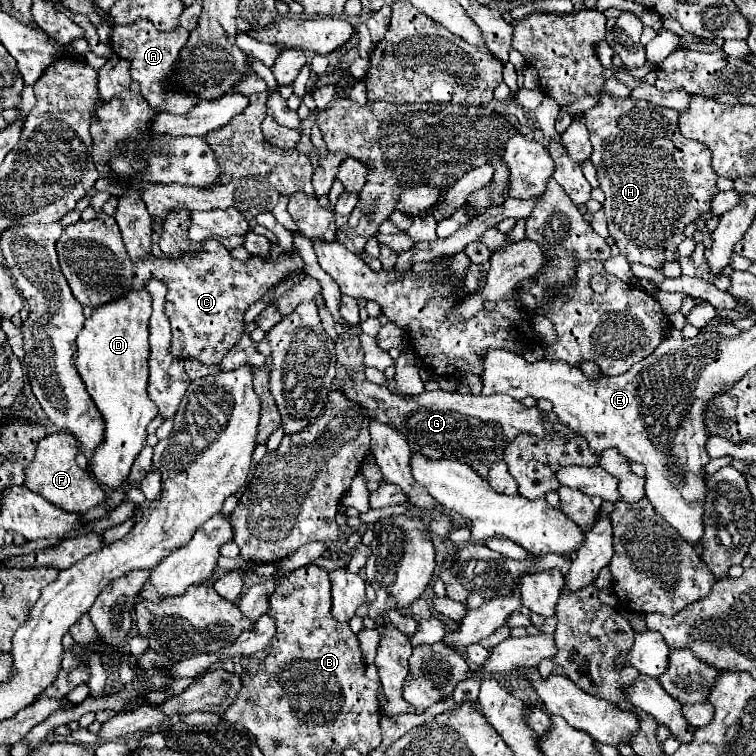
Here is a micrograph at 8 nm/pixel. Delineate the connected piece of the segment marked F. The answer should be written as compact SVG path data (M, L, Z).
M53 432L47 434L39 444L33 462L25 470L25 486L47 498L51 504L67 510L67 512L81 512L85 514L87 510L95 508L97 504L103 504L107 500L105 490L95 482L95 478L87 472L81 470L75 464L75 456L79 452L79 442L73 438L71 432Z

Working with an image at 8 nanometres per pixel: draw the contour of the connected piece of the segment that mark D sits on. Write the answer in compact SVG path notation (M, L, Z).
M145 288L131 290L113 302L93 308L93 314L85 320L85 326L83 326L81 334L77 336L77 360L75 360L77 372L83 378L87 392L91 394L95 406L99 408L99 412L105 418L105 438L91 458L91 472L101 484L105 484L109 488L119 488L121 482L127 478L131 464L135 462L141 448L145 446L145 436L147 436L145 430L147 430L149 422L157 416L157 406L147 396L147 350L149 350L147 326L149 326L149 318L151 318L151 294Z

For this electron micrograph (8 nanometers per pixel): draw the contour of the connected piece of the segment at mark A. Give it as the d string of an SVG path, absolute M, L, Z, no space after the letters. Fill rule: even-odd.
M137 20L129 26L115 26L111 34L111 48L115 54L131 62L131 78L139 82L143 98L155 106L159 112L169 112L169 114L187 114L199 104L199 96L185 92L179 84L175 84L171 78L175 74L175 66L179 62L181 48L185 46L189 38L189 32L183 26L177 26L171 32L159 32L153 22L149 20Z

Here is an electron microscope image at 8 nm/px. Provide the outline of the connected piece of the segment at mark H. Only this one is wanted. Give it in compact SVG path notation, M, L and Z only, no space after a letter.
M603 96L597 106L585 112L589 140L593 144L591 162L605 194L603 212L609 234L615 238L619 252L631 264L663 268L667 262L679 262L677 246L685 240L685 226L711 210L717 188L717 172L711 166L711 150L697 140L689 140L679 132L679 112L661 108L645 100Z

